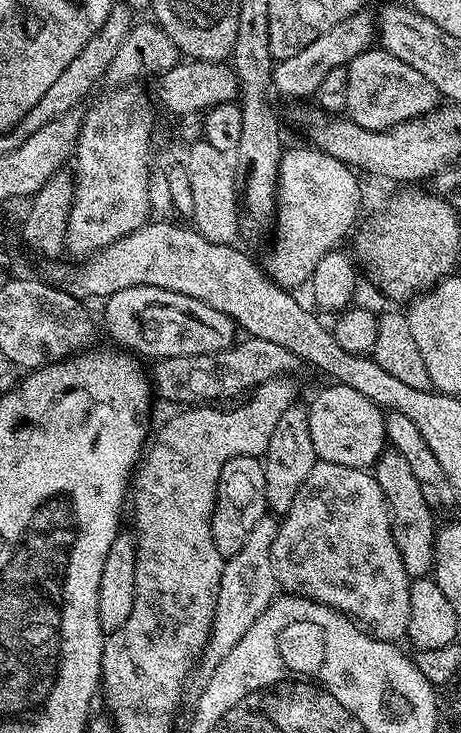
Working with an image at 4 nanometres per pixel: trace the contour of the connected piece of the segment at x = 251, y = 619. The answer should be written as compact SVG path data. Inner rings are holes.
M266 514L250 530L250 538L246 538L246 546L238 550L238 554L227 557L222 570L222 582L218 586L218 598L214 606L214 622L212 623L212 633L206 642L203 652L200 654L200 663L194 672L194 680L200 686L208 683L208 679L214 674L214 670L242 642L242 634L258 622L258 618L267 610L272 601L277 599L278 585L274 566L272 565L272 547L276 537L278 520L275 515Z

